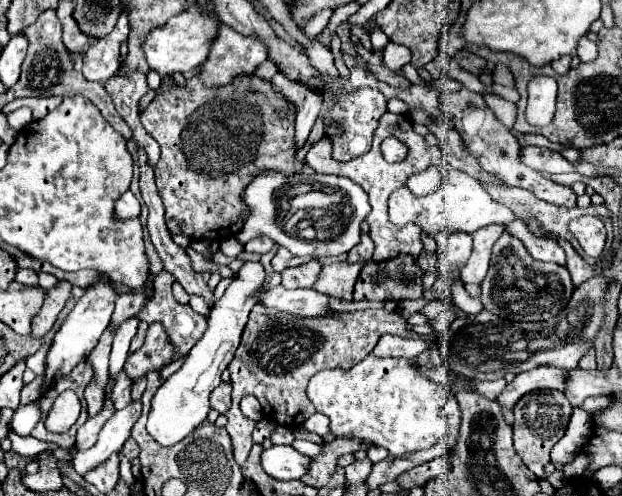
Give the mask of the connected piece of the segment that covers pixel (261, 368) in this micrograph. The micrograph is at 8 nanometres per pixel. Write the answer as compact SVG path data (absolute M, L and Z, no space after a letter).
M259 304L253 308L249 322L243 330L241 344L235 352L235 358L227 366L231 372L233 386L233 404L227 410L227 432L233 444L233 458L237 464L243 464L247 452L253 446L253 422L242 415L239 400L245 394L253 394L263 408L263 416L271 418L277 424L299 428L303 422L315 414L315 406L307 400L305 388L313 374L325 368L351 368L363 360L377 344L383 334L399 336L417 336L407 328L407 320L397 312L381 310L361 310L345 312L339 316L323 316L323 320L291 318L291 316L263 316Z

